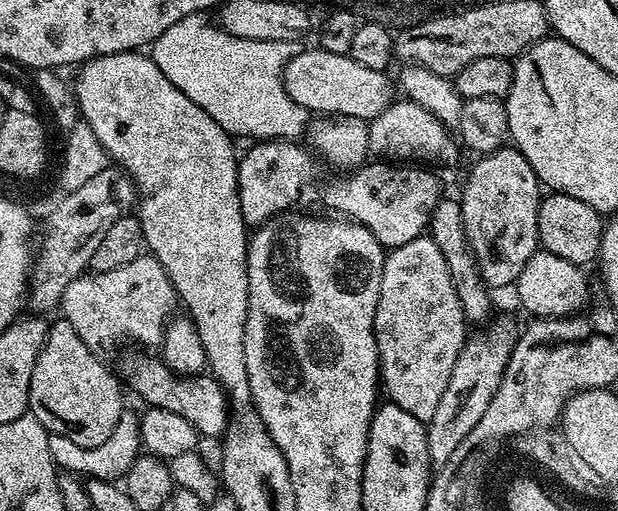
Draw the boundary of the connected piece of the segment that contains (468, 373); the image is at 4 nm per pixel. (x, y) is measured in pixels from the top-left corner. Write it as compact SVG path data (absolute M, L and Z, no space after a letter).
M496 319L491 320L492 328L484 331L481 335L476 335L465 342L462 353L458 357L458 365L454 365L454 373L450 377L450 385L446 389L446 393L442 395L442 401L438 403L438 410L434 413L432 422L427 424L428 432L428 455L432 458L433 464L440 465L447 459L455 460L457 458L456 450L467 441L473 438L478 421L482 421L482 413L486 413L486 409L490 409L490 401L494 397L494 393L498 389L498 385L504 376L506 365L510 361L510 353L514 349L518 338L518 326L512 319Z

